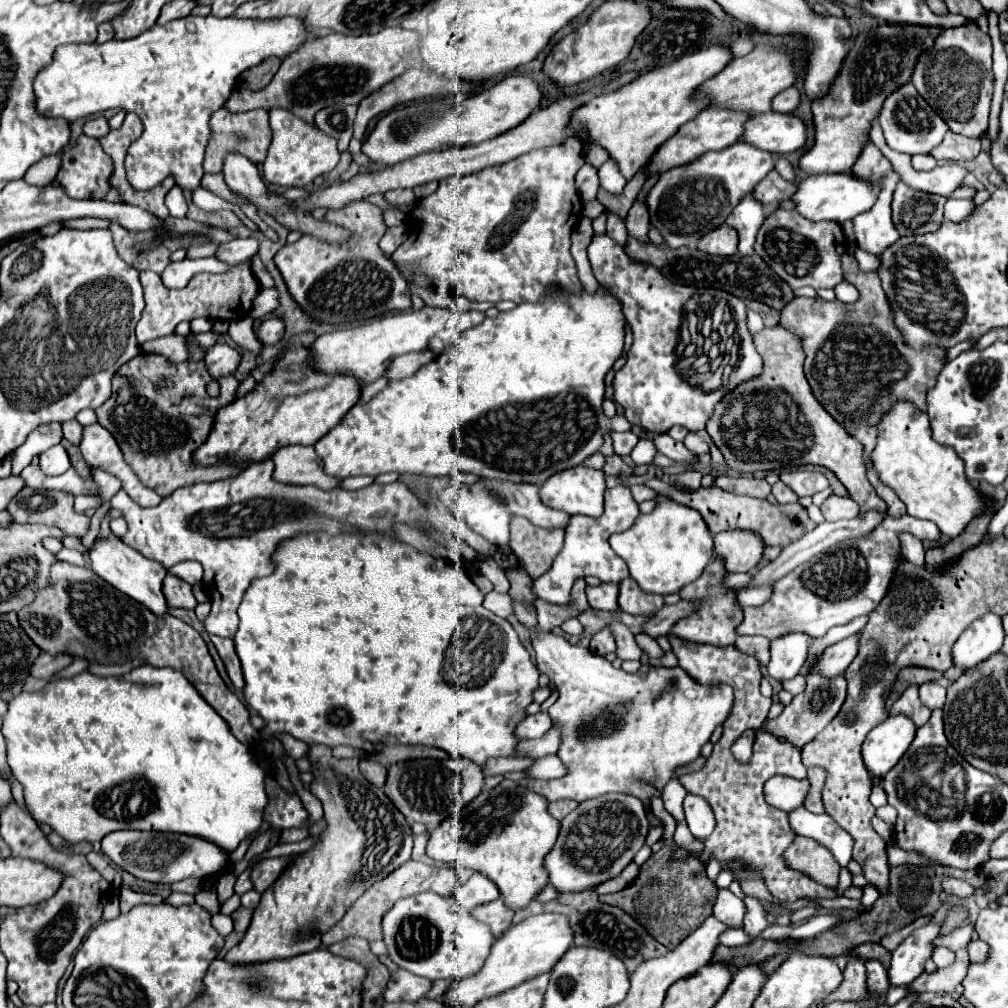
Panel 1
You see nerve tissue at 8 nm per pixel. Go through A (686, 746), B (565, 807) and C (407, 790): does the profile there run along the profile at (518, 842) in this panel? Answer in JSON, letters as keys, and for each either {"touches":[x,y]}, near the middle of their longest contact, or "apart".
{"A":{"touches":[533,791]},"B":{"touches":[551,814]},"C":{"touches":[457,812]}}

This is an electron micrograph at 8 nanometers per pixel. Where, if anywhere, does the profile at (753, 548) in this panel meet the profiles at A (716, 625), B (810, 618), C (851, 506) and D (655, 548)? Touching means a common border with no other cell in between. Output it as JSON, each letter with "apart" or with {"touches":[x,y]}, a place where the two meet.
{"A":{"touches":[721,563]},"B":"apart","C":"apart","D":{"touches":[713,545]}}

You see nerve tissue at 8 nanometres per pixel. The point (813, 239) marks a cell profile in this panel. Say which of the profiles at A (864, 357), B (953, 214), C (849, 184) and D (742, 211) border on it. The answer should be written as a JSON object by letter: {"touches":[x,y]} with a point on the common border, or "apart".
{"A":{"touches":[840,265]},"B":"apart","C":{"touches":[816,221]},"D":{"touches":[756,235]}}

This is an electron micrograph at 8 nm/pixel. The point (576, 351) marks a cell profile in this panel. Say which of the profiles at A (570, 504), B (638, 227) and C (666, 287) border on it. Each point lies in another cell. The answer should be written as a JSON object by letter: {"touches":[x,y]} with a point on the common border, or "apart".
{"A":{"touches":[559,472]},"B":"apart","C":{"touches":[617,299]}}

